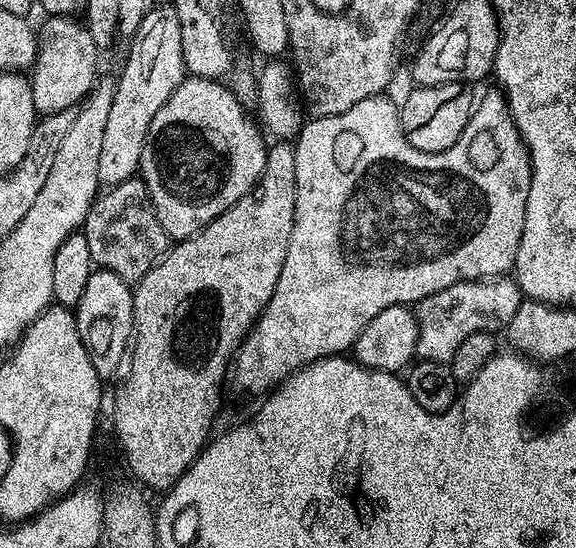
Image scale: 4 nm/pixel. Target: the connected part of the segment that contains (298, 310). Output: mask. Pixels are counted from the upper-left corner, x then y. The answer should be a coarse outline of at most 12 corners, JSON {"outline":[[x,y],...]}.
{"outline":[[500,89],[442,154],[389,96],[309,118],[268,395],[383,308],[513,269],[529,149]]}

